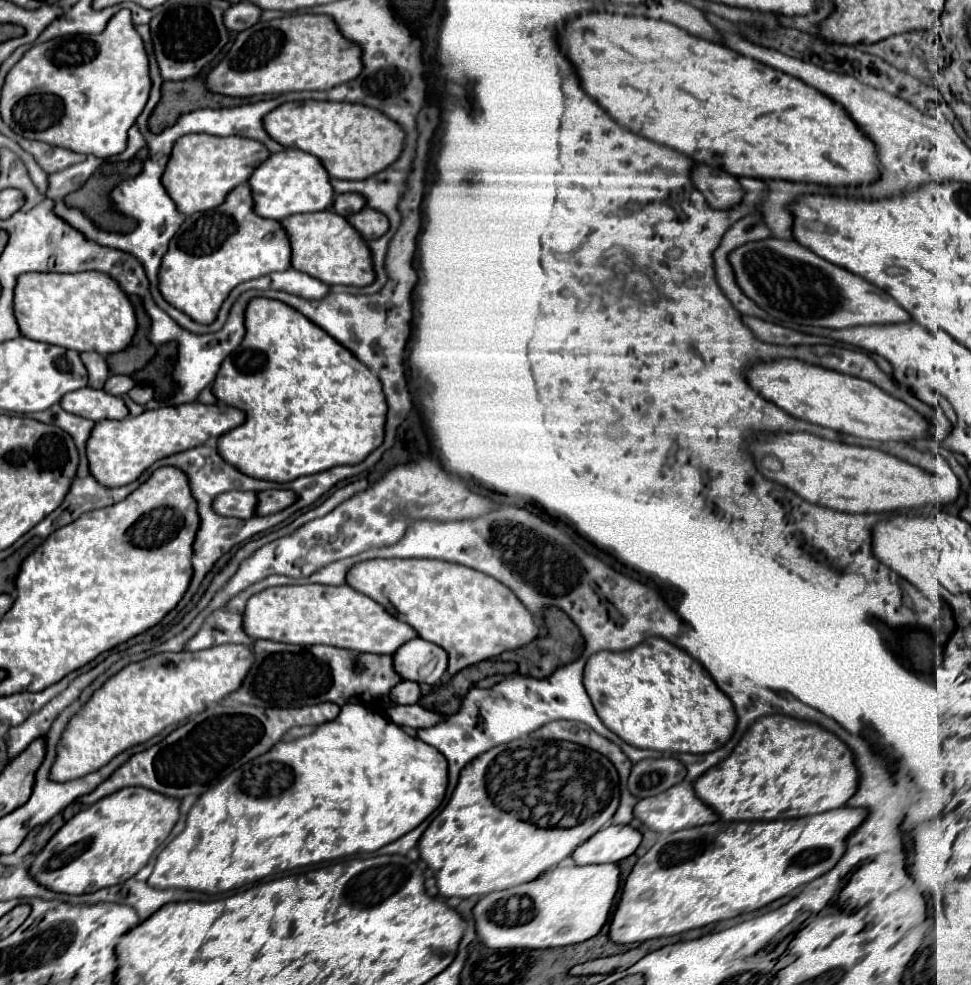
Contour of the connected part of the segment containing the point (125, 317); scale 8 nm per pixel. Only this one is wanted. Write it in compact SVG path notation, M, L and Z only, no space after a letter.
M27 273L17 279L15 319L23 337L59 345L73 351L95 351L101 355L123 351L135 329L135 311L119 289L119 285L105 273Z

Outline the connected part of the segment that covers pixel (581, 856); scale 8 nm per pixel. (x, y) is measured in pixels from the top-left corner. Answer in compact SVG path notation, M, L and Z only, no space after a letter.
M609 825L601 833L593 835L585 845L573 853L575 865L593 865L593 863L617 863L633 855L641 843L643 835L631 825Z

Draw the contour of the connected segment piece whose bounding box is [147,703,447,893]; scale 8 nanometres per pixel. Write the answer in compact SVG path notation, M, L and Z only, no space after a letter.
M347 703L343 707L343 713L337 717L337 721L329 721L325 725L319 725L315 729L315 733L311 733L309 737L299 737L295 741L279 741L269 753L235 769L219 785L215 785L207 793L203 793L199 797L199 801L191 807L191 811L187 815L185 829L157 857L155 869L153 869L151 877L147 879L147 883L157 889L177 887L177 889L193 889L193 891L205 891L205 893L223 893L223 891L243 887L247 883L255 883L255 881L259 881L271 873L277 873L277 871L315 865L321 861L331 861L331 859L347 855L372 853L381 849L383 845L397 841L399 837L403 837L405 833L409 833L417 825L421 825L441 805L441 801L445 797L445 789L447 789L447 759L435 747L423 743L417 737L409 737L403 729L393 725L393 721L389 721L383 713L377 713L377 711L373 713L371 707L359 705L359 703Z

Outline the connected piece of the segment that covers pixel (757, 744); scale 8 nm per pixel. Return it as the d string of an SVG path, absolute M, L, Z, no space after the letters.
M767 715L747 729L725 761L711 767L695 781L695 793L721 817L721 821L773 821L837 809L855 795L857 779L859 773L855 769L851 749L847 749L847 745L833 733L815 723L803 723L785 715Z

